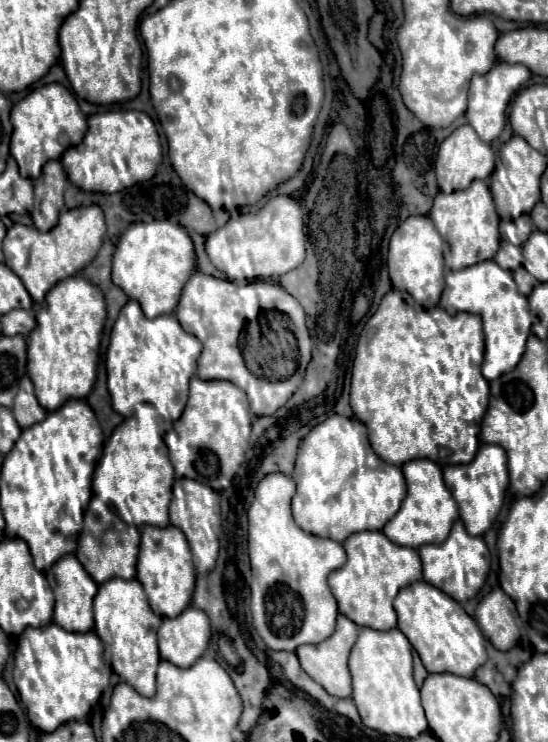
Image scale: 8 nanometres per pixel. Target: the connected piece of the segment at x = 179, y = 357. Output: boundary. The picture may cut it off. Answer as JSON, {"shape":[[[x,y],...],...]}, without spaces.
{"shape":[[[129,301],[111,329],[111,341],[107,349],[107,385],[113,401],[113,409],[123,415],[123,421],[135,413],[135,407],[149,403],[159,411],[163,436],[181,417],[189,379],[197,369],[197,357],[201,353],[201,341],[195,335],[183,331],[175,315],[161,315],[147,319],[137,301]]]}

